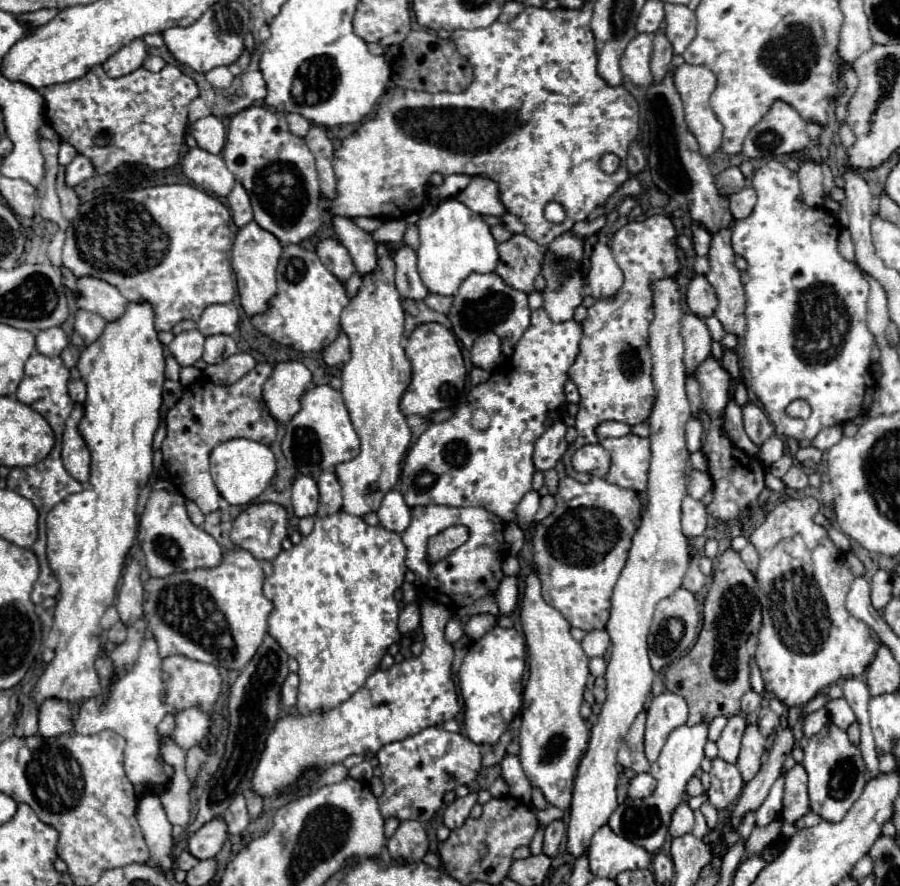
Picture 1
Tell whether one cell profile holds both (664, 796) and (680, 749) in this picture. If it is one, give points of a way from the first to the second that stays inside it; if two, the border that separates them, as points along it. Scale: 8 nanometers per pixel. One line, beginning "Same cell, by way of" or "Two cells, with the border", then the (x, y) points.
Same cell, by way of (675, 782)

